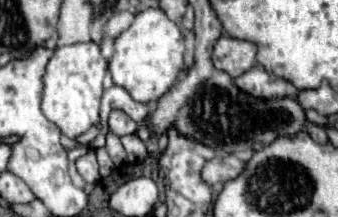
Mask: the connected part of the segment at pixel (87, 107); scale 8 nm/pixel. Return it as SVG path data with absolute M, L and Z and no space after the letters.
M95 42L71 44L55 48L43 74L41 110L61 128L69 138L77 138L99 122L99 104L103 96L103 78L107 72L107 60L101 56L101 48Z

